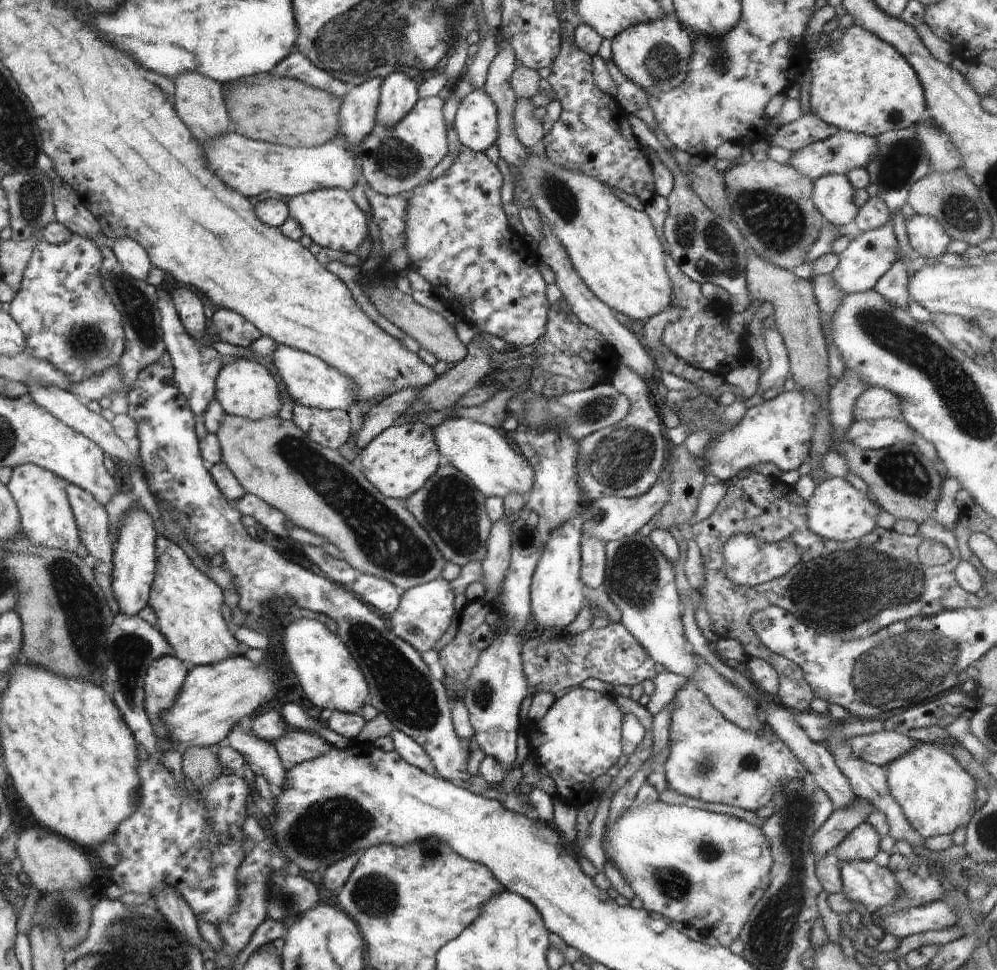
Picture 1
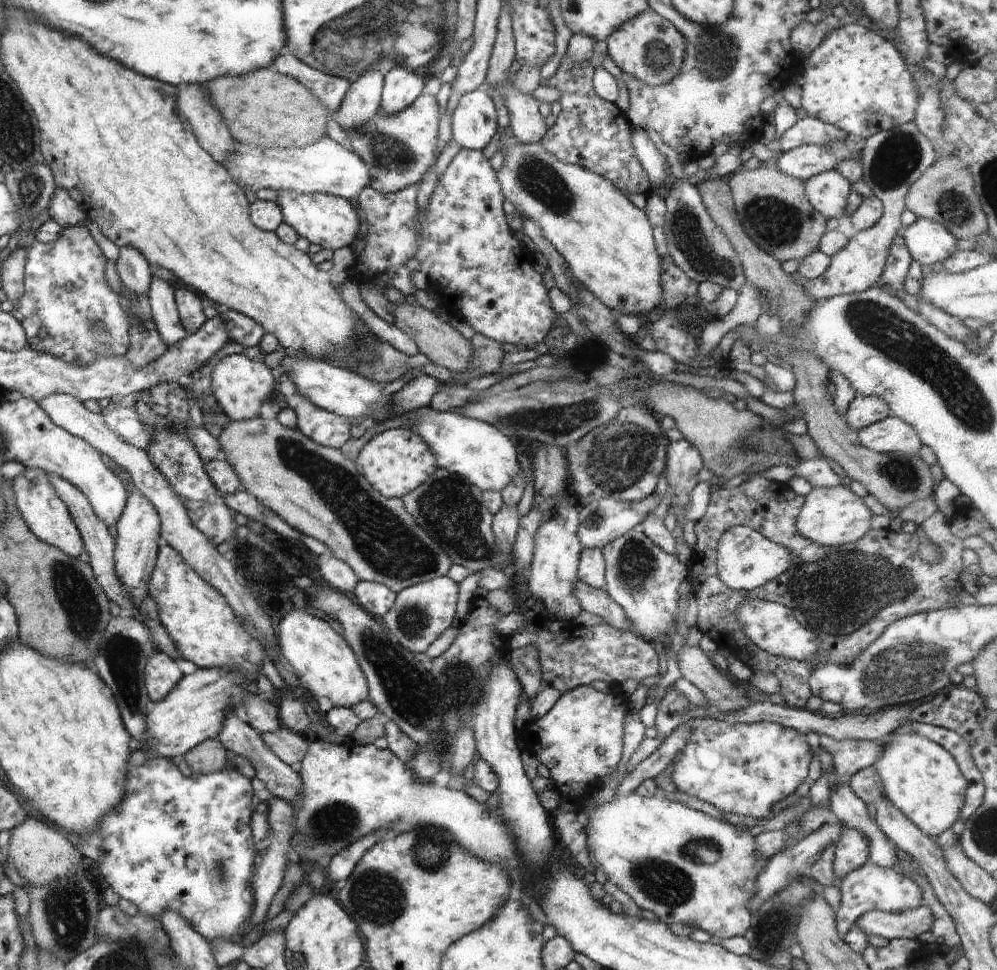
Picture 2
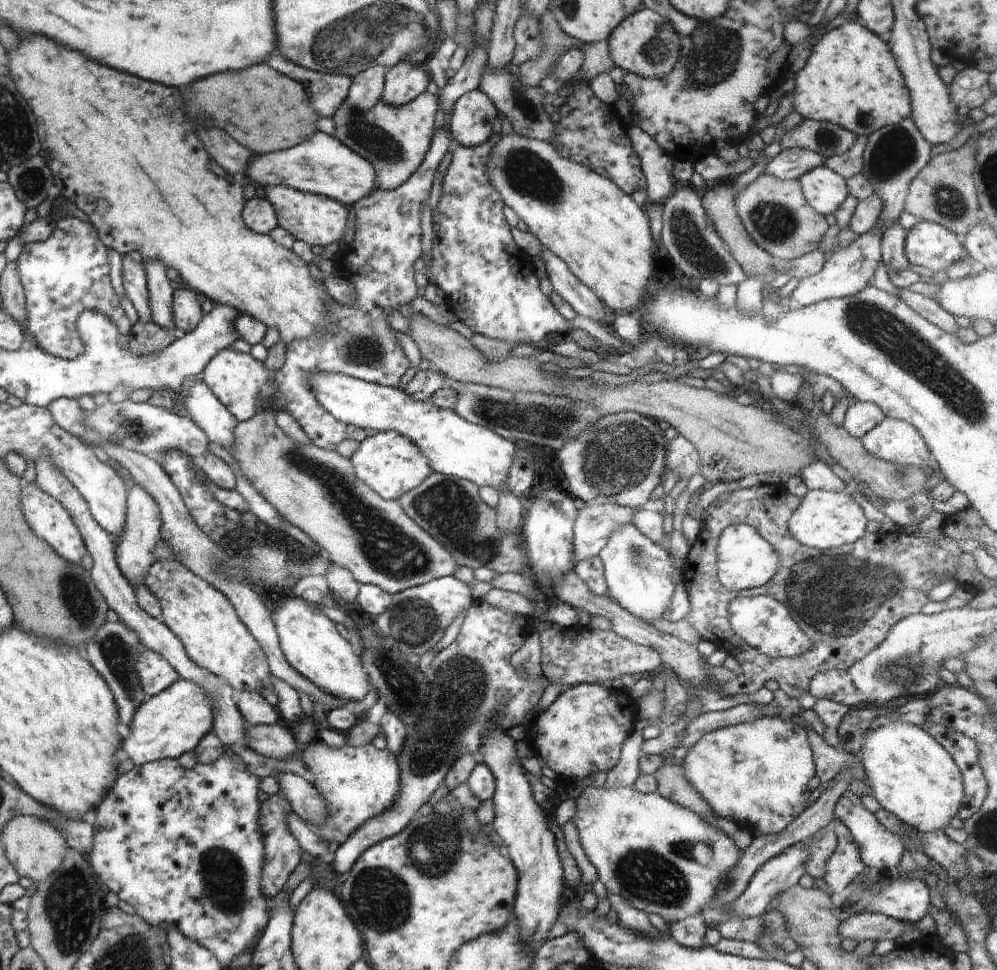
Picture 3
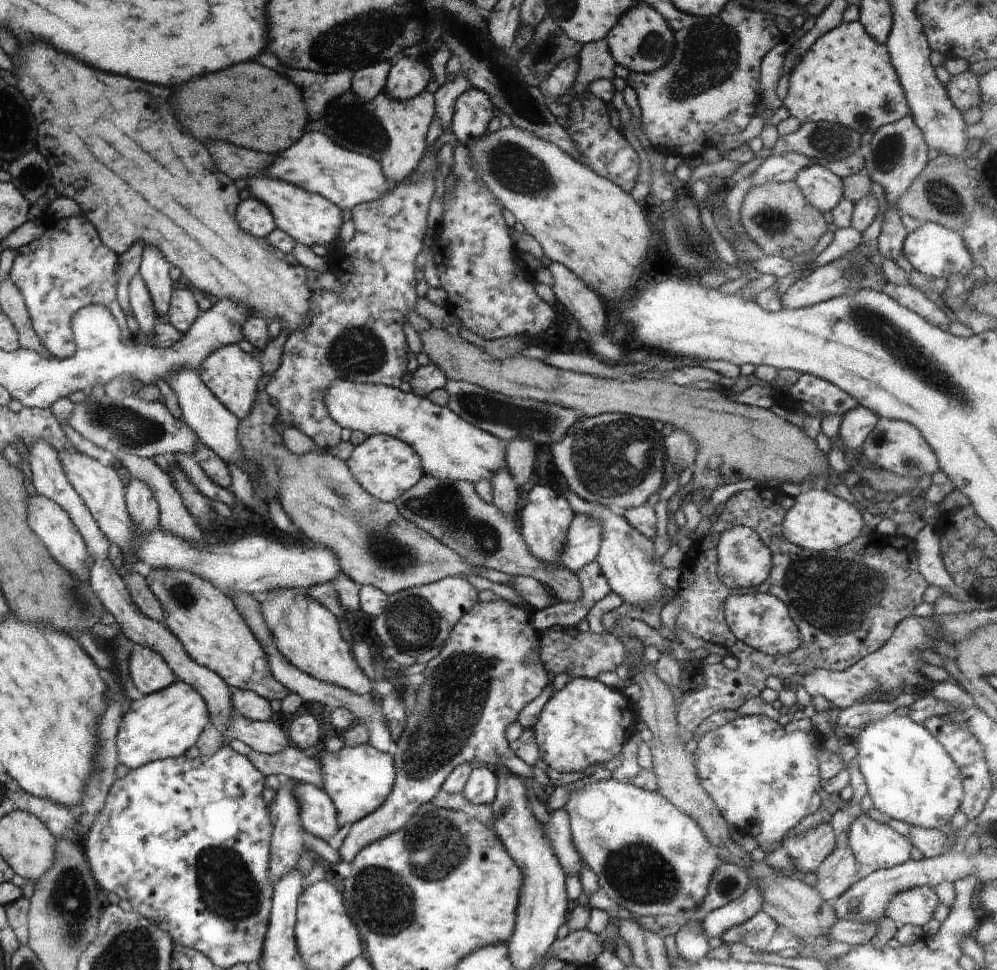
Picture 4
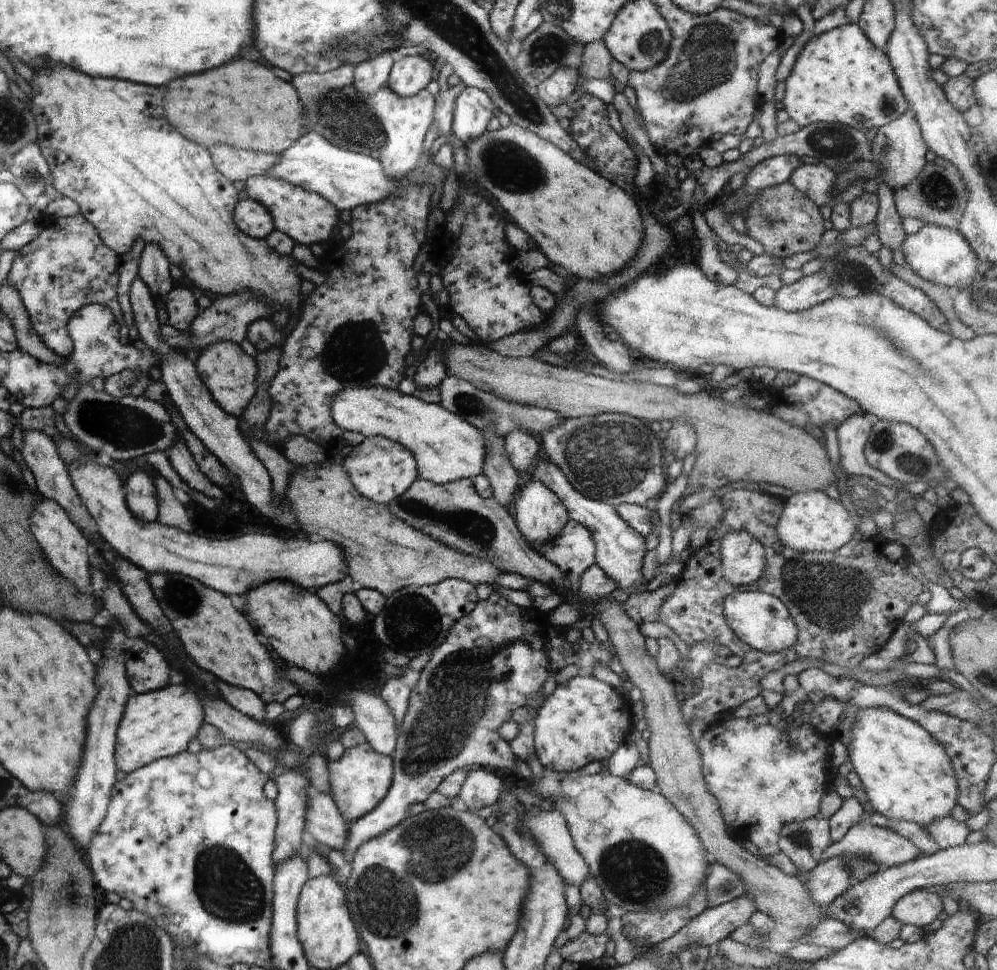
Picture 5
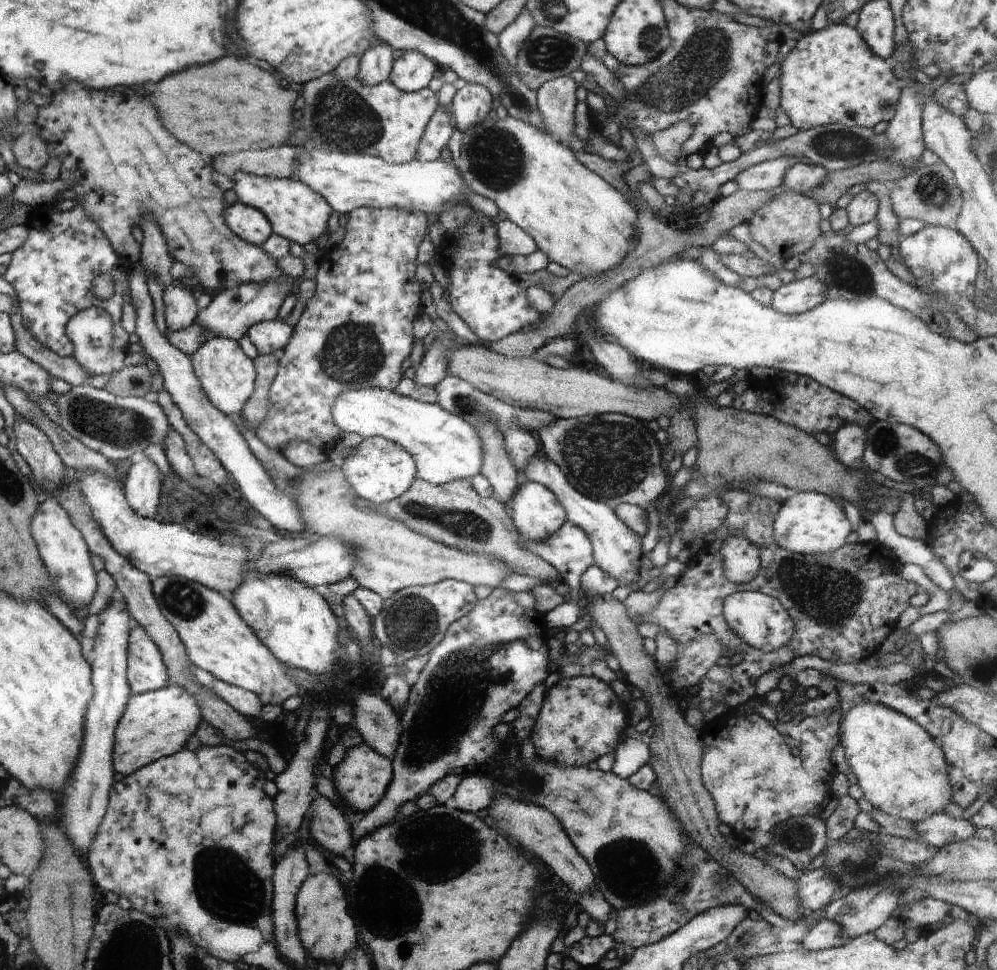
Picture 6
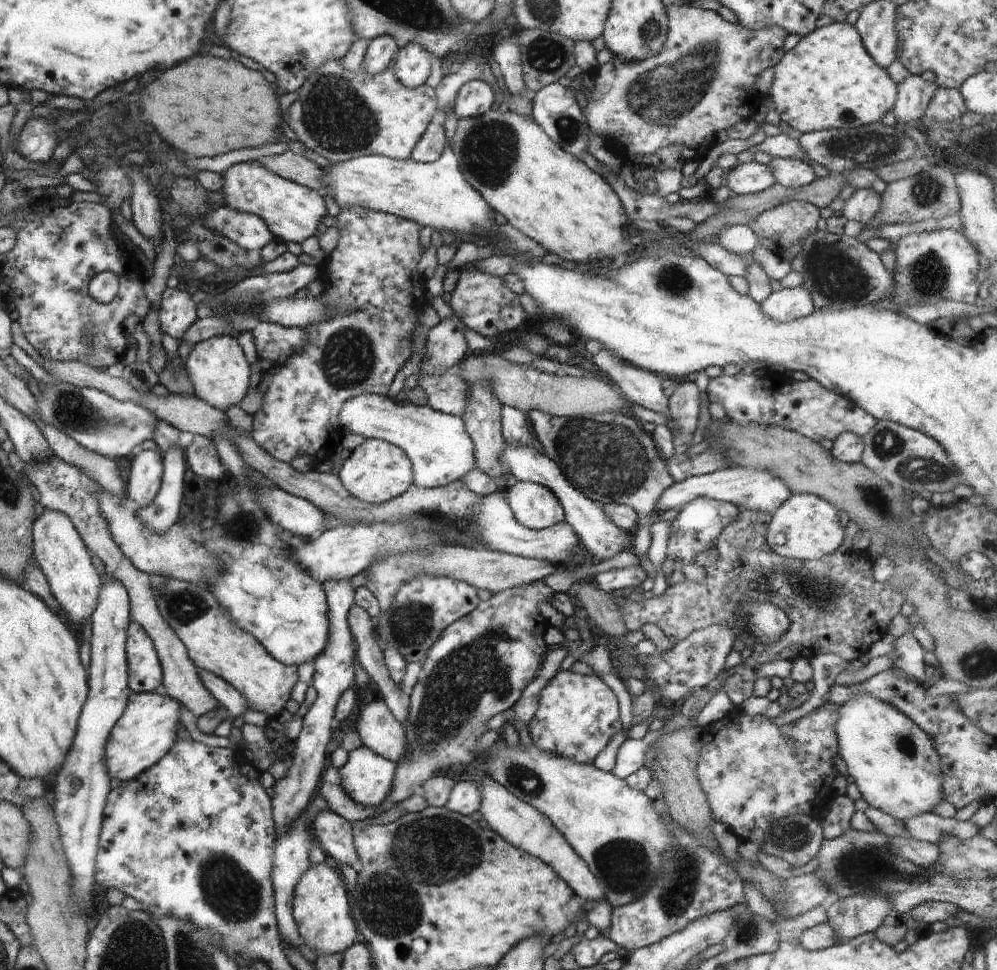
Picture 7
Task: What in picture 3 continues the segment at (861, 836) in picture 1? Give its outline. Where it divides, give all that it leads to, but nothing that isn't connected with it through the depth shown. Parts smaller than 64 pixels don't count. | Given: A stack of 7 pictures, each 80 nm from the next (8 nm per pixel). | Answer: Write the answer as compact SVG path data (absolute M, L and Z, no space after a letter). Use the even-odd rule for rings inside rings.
M835 820L831 829L837 836L837 847L827 860L823 879L831 890L830 896L846 889L854 878L867 867L861 859L859 846L855 843L846 825Z

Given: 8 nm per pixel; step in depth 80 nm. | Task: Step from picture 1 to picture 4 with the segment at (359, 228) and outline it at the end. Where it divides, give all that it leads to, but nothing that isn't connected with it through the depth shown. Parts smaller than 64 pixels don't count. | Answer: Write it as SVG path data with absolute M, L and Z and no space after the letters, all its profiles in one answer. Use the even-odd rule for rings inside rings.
M262 175L250 178L252 198L267 204L273 214L276 226L289 234L296 243L302 242L306 246L325 245L332 242L338 234L340 227L345 222L343 210L331 200L316 193L309 193L284 181L266 178Z

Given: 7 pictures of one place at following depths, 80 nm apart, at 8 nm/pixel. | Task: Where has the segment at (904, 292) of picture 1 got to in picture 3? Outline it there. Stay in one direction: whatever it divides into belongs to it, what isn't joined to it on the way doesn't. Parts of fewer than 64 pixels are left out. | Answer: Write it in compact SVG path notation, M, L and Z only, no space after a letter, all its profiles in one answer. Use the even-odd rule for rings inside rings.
M897 221L882 237L882 261L888 273L901 274L902 270L908 269L910 261L905 251L904 230Z

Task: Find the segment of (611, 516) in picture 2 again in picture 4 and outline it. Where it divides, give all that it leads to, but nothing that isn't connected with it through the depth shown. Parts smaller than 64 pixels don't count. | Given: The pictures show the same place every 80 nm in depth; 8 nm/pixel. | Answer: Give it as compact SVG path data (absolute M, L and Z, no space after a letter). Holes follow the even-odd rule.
M575 514L561 551L560 565L575 573L589 562L596 561L601 547L602 533L603 526L598 519Z

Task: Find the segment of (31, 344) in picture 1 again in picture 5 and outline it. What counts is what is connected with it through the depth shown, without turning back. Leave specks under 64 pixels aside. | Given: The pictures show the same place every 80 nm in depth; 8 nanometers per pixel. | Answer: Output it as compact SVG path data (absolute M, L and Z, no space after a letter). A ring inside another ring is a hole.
M82 213L60 217L56 225L41 228L37 237L15 251L5 283L20 293L31 325L41 342L65 360L74 351L70 328L72 318L82 307L92 303L107 306L113 312L114 321L119 325L119 338L122 343L128 344L131 341L128 326L122 320L122 310L116 296L118 256Z

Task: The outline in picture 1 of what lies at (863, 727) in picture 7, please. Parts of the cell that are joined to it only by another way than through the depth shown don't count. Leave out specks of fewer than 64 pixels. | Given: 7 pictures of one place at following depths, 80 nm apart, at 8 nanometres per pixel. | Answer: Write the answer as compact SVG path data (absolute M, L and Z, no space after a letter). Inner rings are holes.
M922 743L886 766L892 798L901 806L910 826L923 838L950 835L970 820L975 811L977 782L945 750Z

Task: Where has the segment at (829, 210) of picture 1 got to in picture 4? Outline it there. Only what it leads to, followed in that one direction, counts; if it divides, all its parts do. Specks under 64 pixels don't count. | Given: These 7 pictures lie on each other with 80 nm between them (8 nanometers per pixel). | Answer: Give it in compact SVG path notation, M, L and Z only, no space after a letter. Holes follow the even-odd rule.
M822 165L803 168L794 182L806 200L821 213L832 210L843 198L842 178Z

